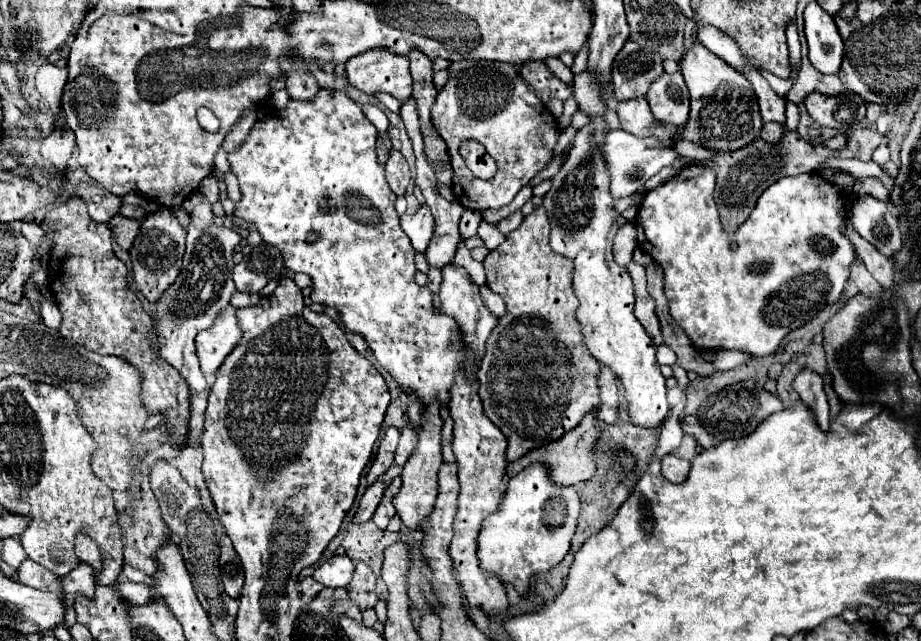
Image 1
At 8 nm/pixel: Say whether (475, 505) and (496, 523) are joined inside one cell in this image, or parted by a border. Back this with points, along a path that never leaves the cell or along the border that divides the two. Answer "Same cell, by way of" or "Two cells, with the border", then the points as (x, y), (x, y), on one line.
Two cells, with the border (478, 558), (477, 538), (479, 537), (481, 526), (491, 514), (498, 511), (499, 504), (501, 504), (508, 486), (507, 480)

